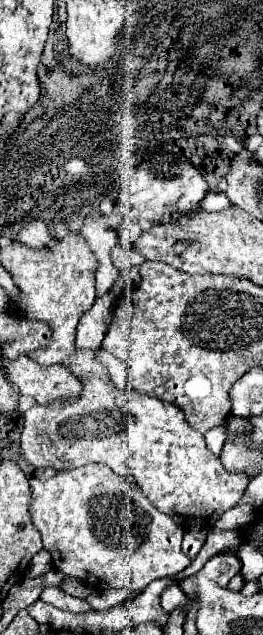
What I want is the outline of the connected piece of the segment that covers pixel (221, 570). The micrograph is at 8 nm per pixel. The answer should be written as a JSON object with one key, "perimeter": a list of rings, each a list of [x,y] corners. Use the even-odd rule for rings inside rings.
{"perimeter":[[[224,552],[224,554],[216,554],[212,556],[206,564],[204,564],[204,574],[220,584],[220,586],[228,586],[230,578],[234,578],[240,570],[242,570],[242,562],[238,556],[232,556],[230,552]]]}

